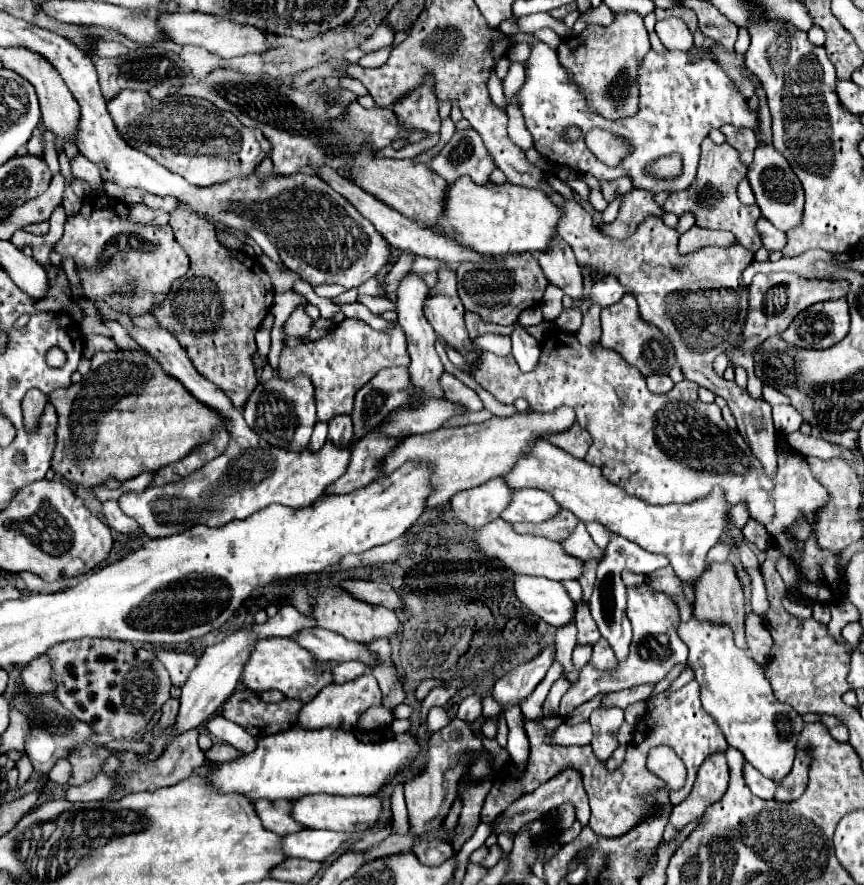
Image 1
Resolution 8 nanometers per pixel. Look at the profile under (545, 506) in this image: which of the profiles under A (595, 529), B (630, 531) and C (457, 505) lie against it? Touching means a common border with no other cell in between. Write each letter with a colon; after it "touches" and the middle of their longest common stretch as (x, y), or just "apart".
A: apart
B: touches (541, 490)
C: touches (507, 503)

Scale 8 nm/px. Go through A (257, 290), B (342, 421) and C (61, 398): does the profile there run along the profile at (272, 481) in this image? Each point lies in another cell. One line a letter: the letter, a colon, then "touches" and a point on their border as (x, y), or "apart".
A: touches (197, 370)
B: touches (338, 443)
C: touches (185, 386)

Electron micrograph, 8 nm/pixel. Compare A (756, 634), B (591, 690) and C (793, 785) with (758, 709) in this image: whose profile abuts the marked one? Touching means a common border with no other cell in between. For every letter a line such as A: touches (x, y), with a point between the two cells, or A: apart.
A: touches (753, 658)
B: touches (682, 641)
C: touches (789, 771)

